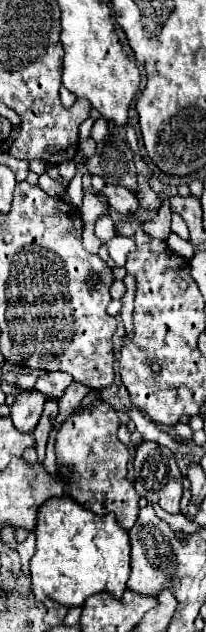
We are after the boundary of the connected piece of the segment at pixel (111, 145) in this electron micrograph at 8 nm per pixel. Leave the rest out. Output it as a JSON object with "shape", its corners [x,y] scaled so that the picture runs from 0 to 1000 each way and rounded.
{"shape":[[[529,210],[510,223],[471,226],[461,245],[422,255],[442,277],[481,274],[519,293],[587,293],[665,309],[665,271],[646,258],[646,239],[578,214]]]}

